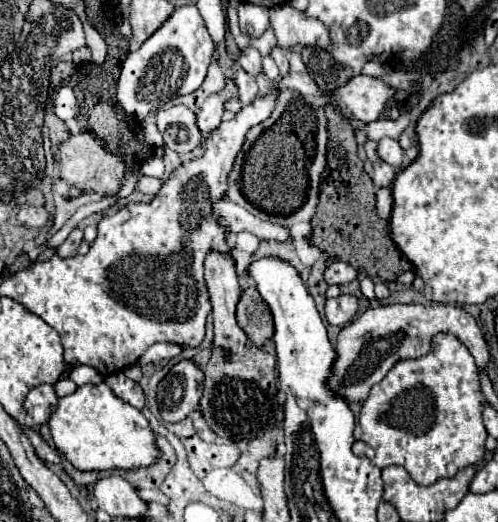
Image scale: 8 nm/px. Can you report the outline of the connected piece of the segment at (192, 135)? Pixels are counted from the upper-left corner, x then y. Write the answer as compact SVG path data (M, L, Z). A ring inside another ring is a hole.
M186 105L158 109L156 125L164 137L164 145L176 153L194 151L202 143L202 133L196 125L196 115Z

